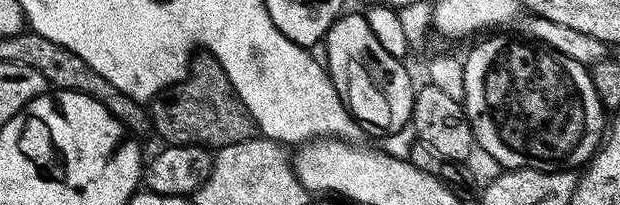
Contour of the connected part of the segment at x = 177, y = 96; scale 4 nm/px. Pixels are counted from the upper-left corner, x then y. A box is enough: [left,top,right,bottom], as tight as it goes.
[150,55,258,151]

